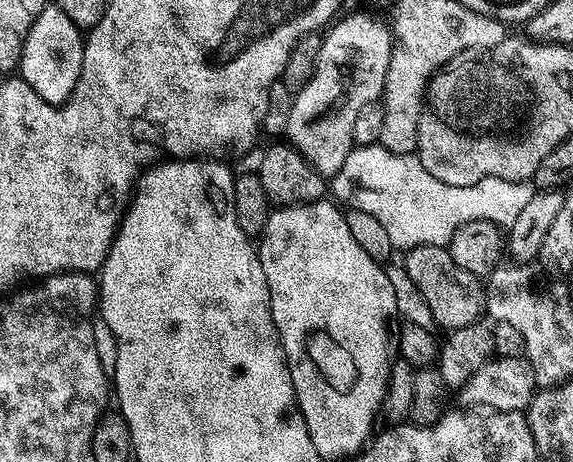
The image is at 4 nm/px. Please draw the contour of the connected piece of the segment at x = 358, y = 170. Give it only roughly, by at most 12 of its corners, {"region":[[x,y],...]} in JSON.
{"region":[[354,147],[331,179],[397,251],[448,246],[472,221],[510,227],[534,192],[435,179],[415,155]]}

